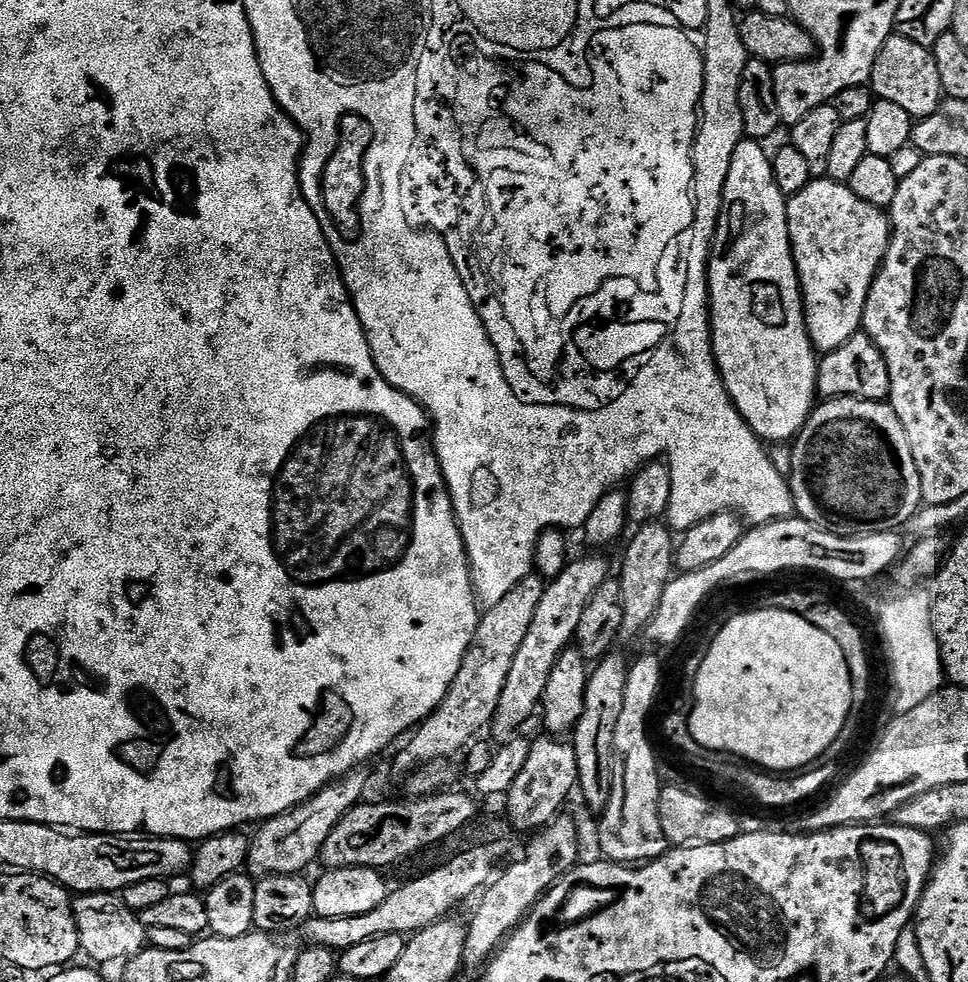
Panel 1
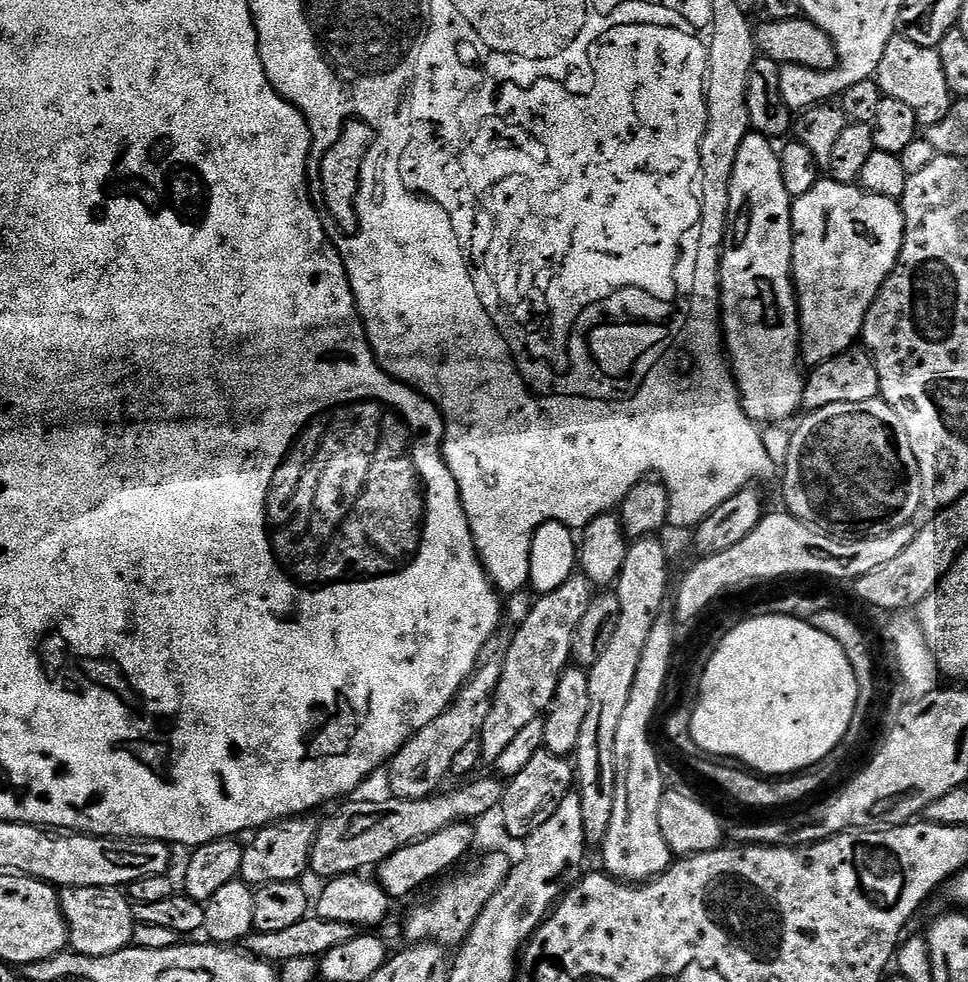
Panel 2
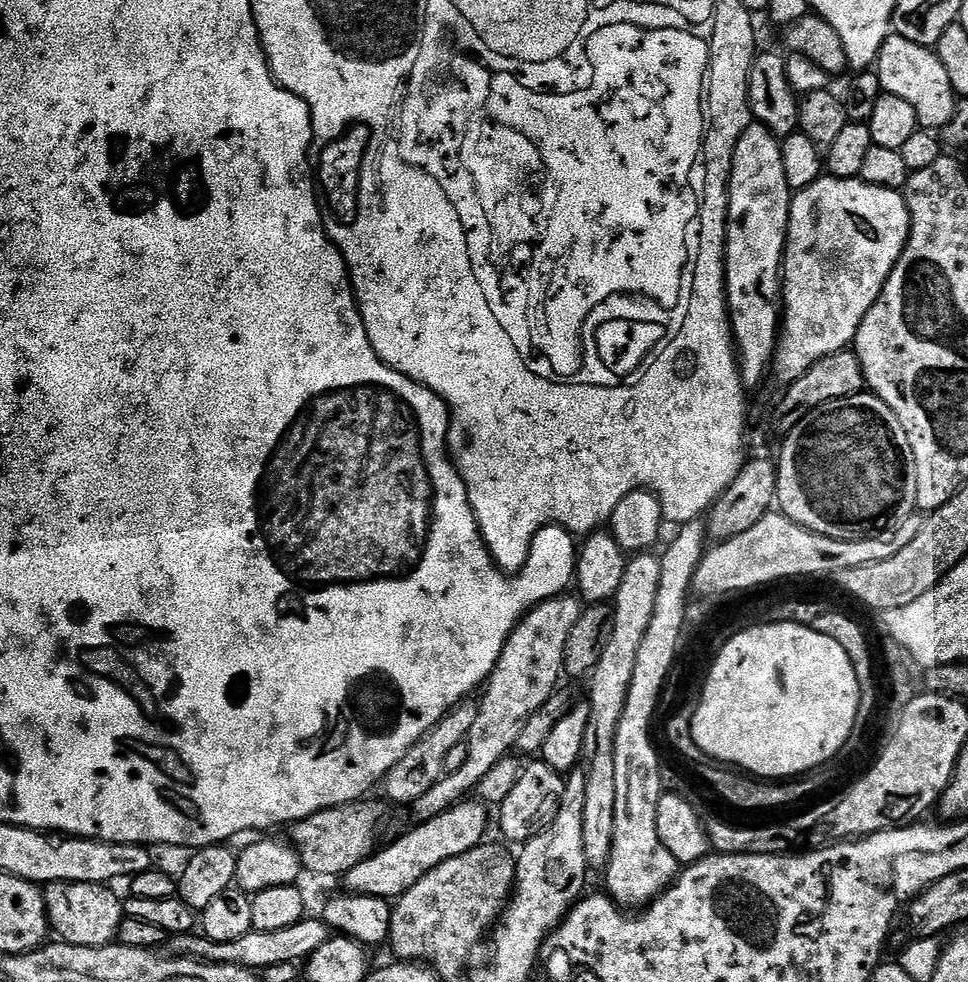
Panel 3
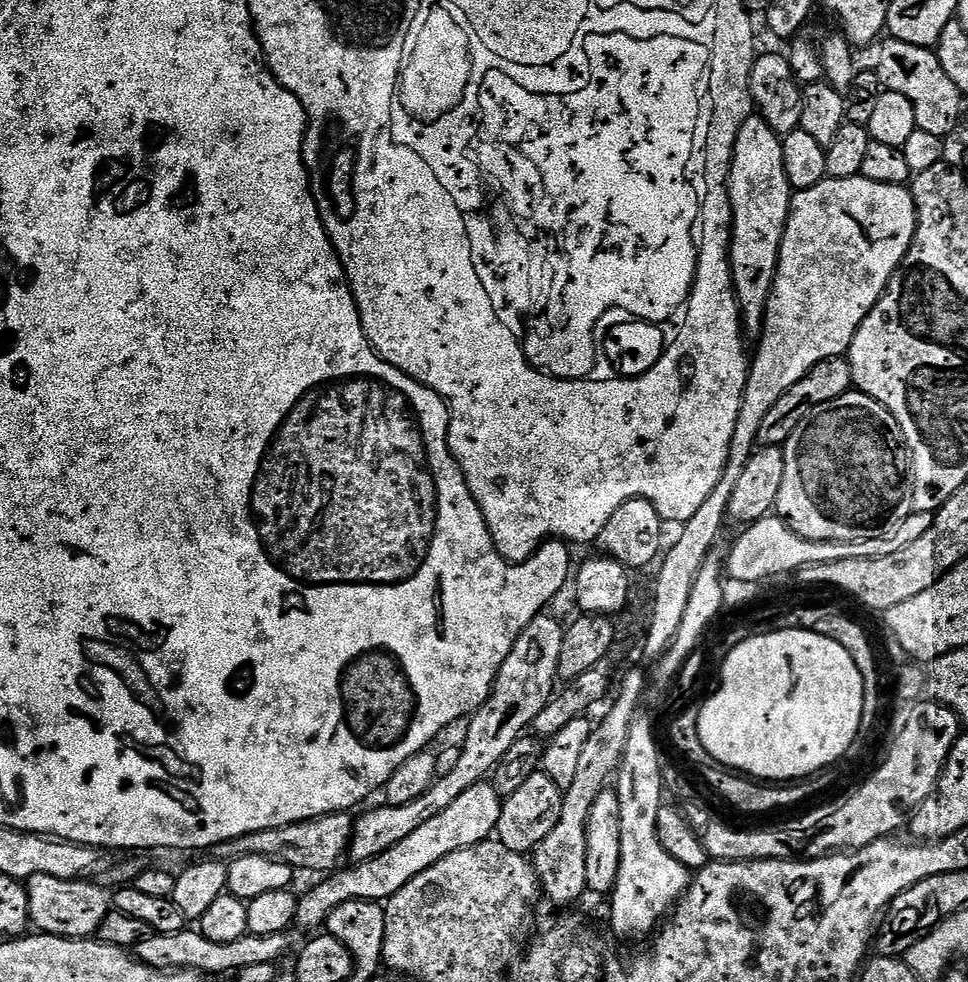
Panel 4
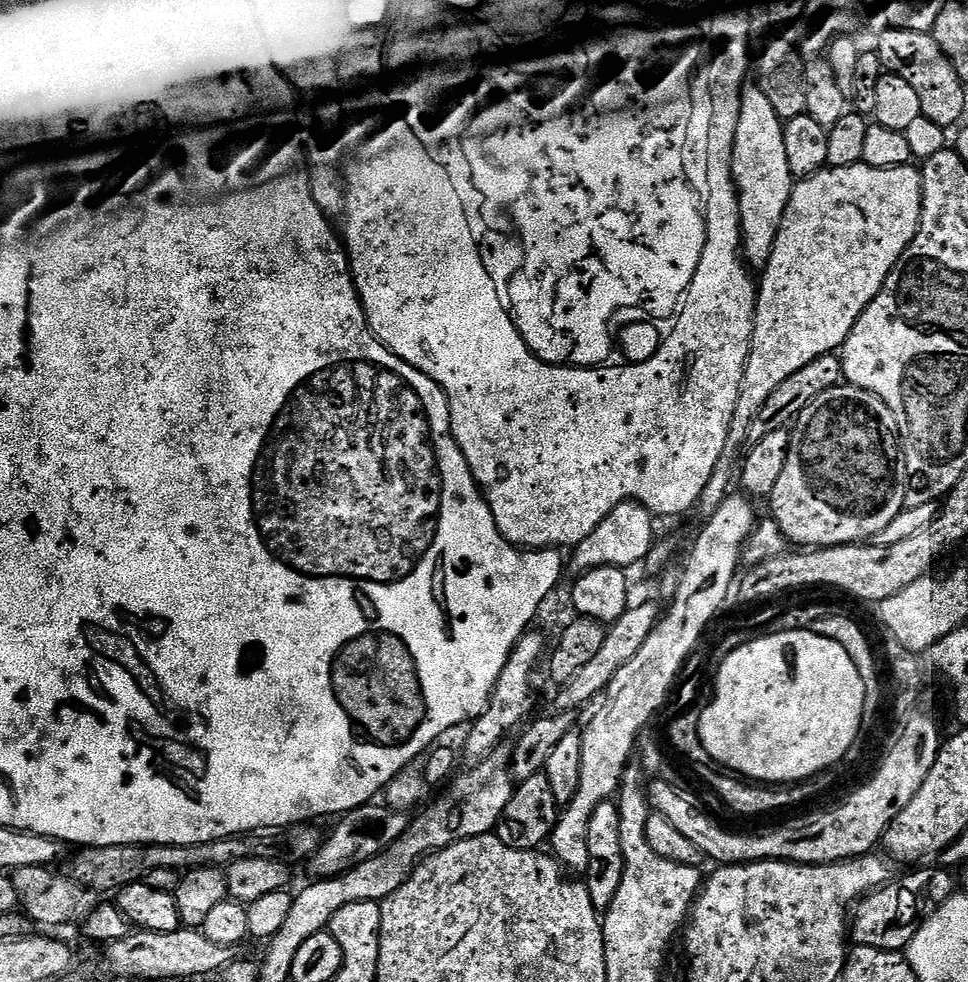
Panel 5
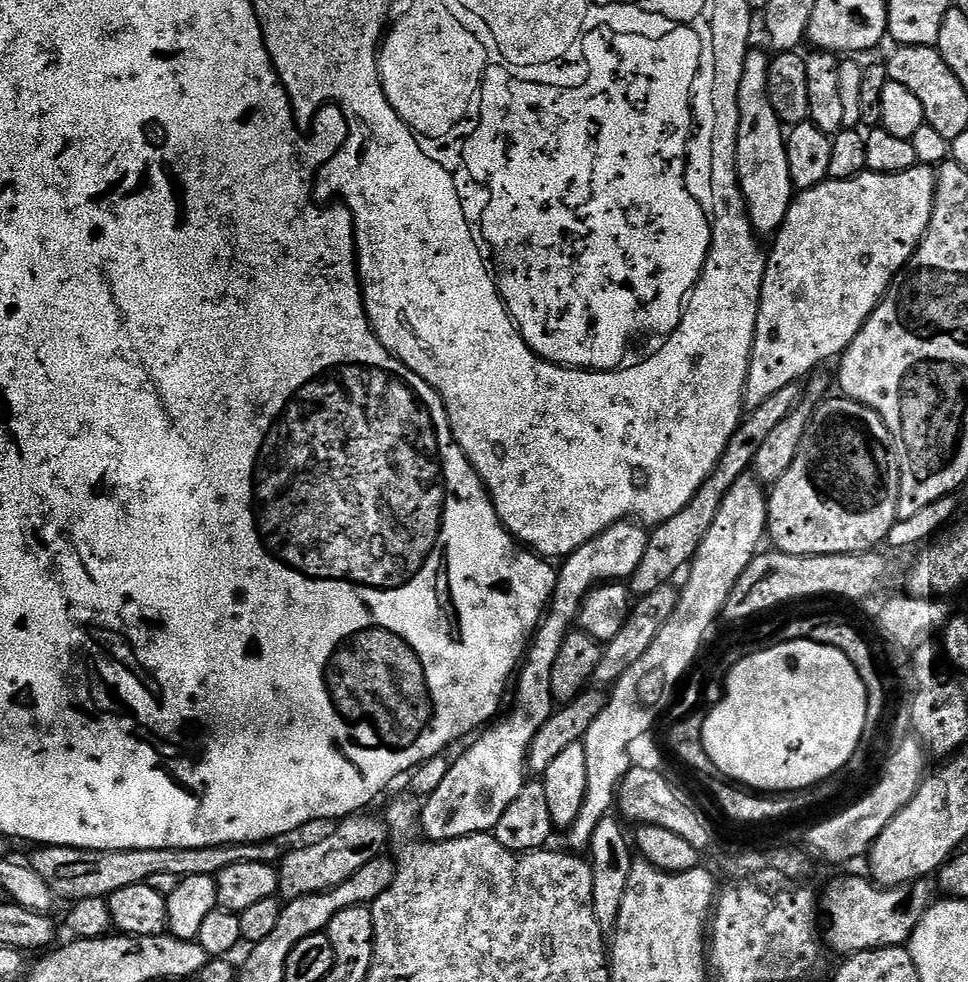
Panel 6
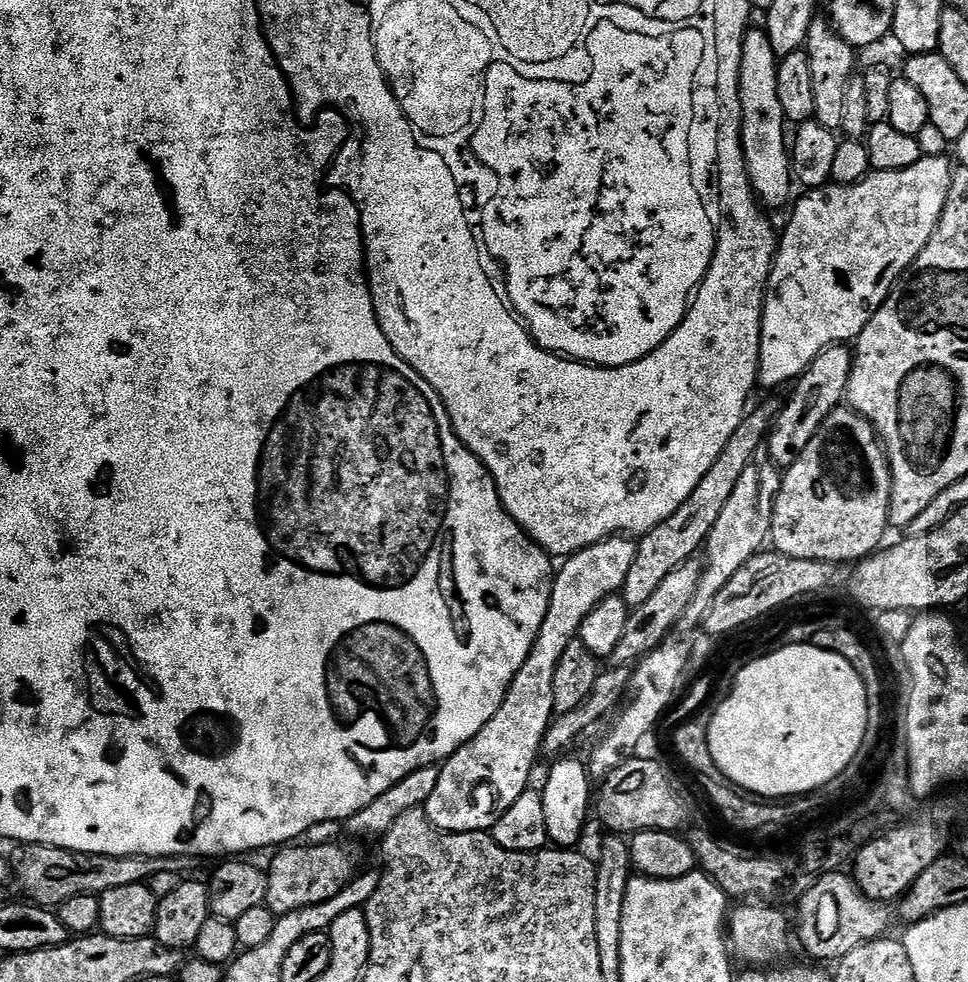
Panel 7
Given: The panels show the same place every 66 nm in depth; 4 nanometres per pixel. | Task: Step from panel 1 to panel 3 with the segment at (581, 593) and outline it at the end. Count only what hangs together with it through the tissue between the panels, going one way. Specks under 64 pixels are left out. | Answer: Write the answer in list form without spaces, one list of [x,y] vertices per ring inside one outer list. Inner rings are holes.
[[[561,594],[552,600],[543,600],[516,625],[486,681],[484,697],[478,700],[478,718],[474,720],[466,741],[468,754],[465,765],[462,770],[441,776],[438,783],[432,784],[430,790],[422,794],[422,798],[412,801],[410,811],[417,816],[417,821],[438,818],[438,814],[471,797],[482,778],[486,778],[486,774],[498,766],[500,759],[516,748],[518,734],[522,734],[522,726],[526,726],[530,714],[541,708],[561,687],[566,638],[570,638],[570,630],[574,622],[578,622],[581,611],[581,601],[575,595]]]

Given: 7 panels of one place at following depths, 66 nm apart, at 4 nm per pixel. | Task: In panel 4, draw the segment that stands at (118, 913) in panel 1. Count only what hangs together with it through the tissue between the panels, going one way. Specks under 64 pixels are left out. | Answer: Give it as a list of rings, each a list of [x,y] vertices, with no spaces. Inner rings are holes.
[[[34,874],[26,881],[28,889],[28,919],[37,933],[46,936],[65,936],[66,938],[95,937],[100,931],[102,922],[110,911],[109,889],[81,878],[67,880],[54,878],[54,874]]]

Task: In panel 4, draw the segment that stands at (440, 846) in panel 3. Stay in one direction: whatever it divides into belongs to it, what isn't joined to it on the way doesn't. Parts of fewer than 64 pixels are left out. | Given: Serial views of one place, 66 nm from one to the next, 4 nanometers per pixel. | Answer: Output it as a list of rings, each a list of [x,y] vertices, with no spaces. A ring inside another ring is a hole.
[[[481,782],[470,786],[466,794],[460,795],[449,808],[442,810],[442,814],[430,818],[430,822],[425,822],[423,826],[418,826],[414,834],[402,838],[398,846],[390,846],[390,850],[378,854],[378,858],[370,858],[361,864],[353,863],[352,868],[341,867],[327,878],[321,879],[324,881],[314,885],[305,896],[301,895],[296,905],[295,927],[308,932],[307,934],[323,929],[330,914],[338,910],[342,902],[387,902],[394,894],[398,894],[398,890],[402,890],[402,886],[418,878],[418,874],[430,870],[430,866],[434,866],[442,858],[454,854],[460,848],[469,848],[489,839],[498,826],[501,803],[502,798],[496,793],[496,787],[492,783]]]

